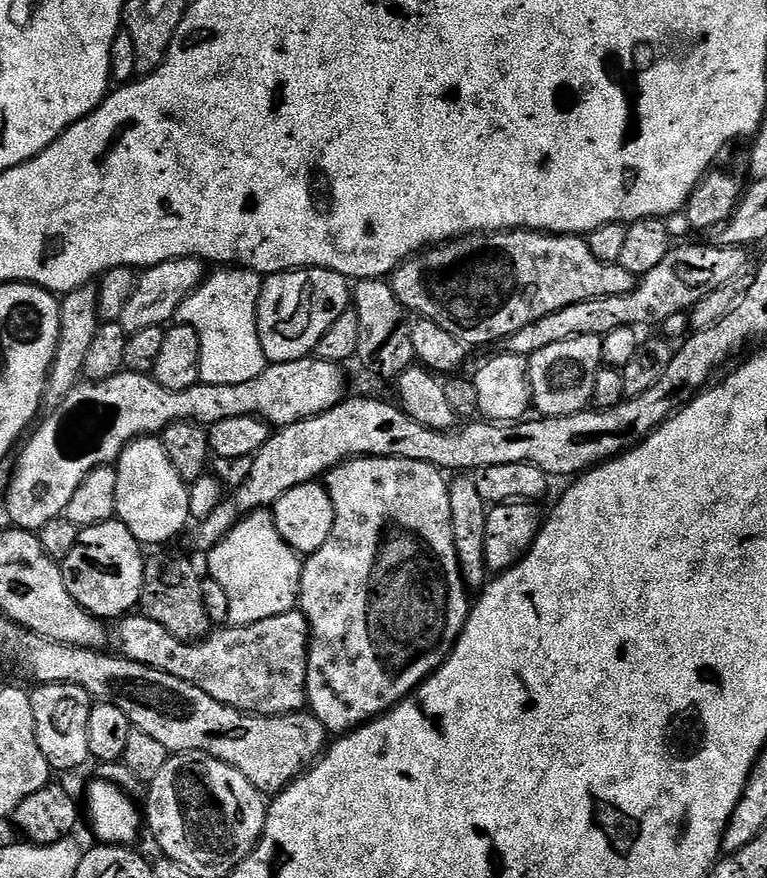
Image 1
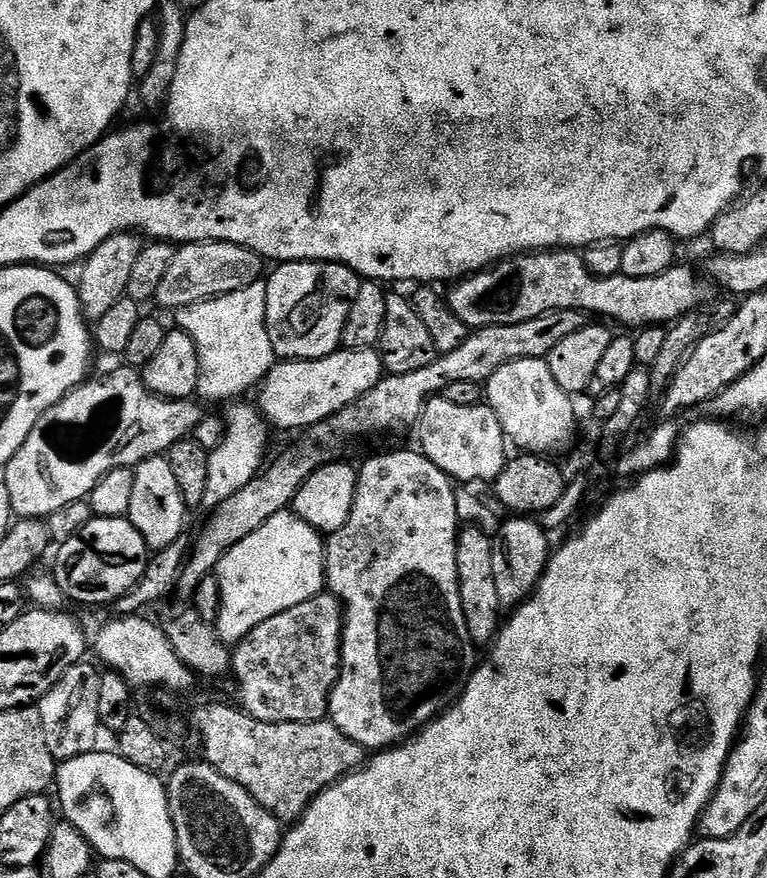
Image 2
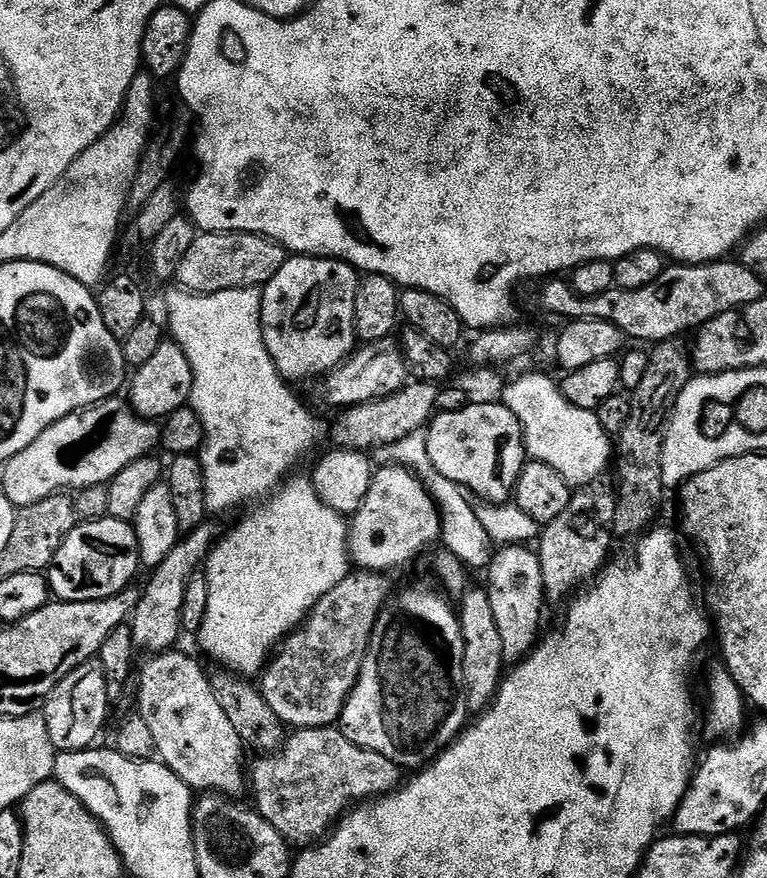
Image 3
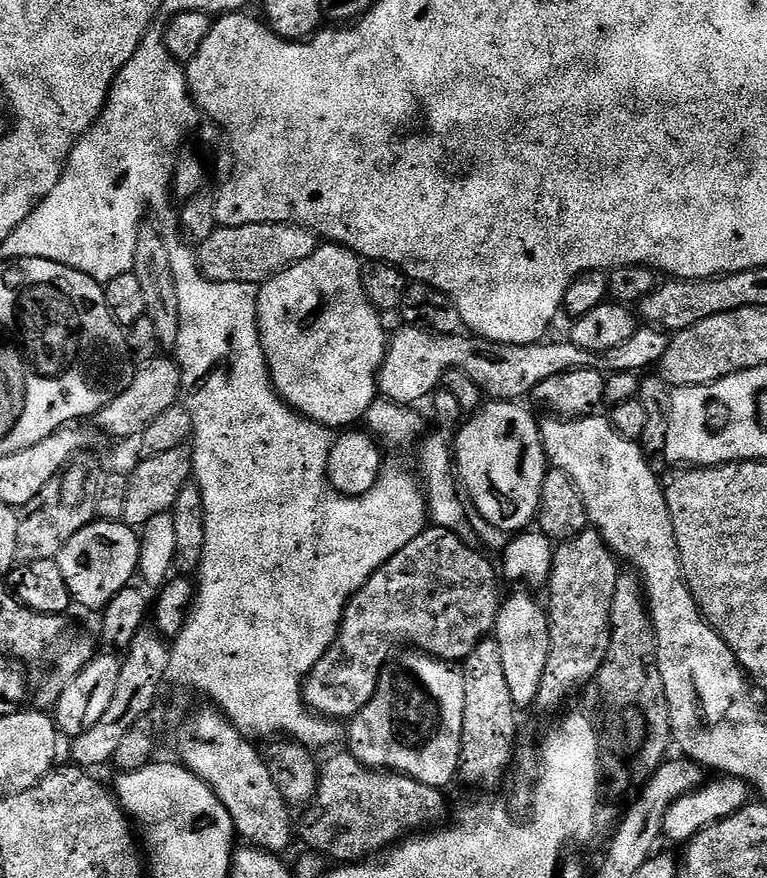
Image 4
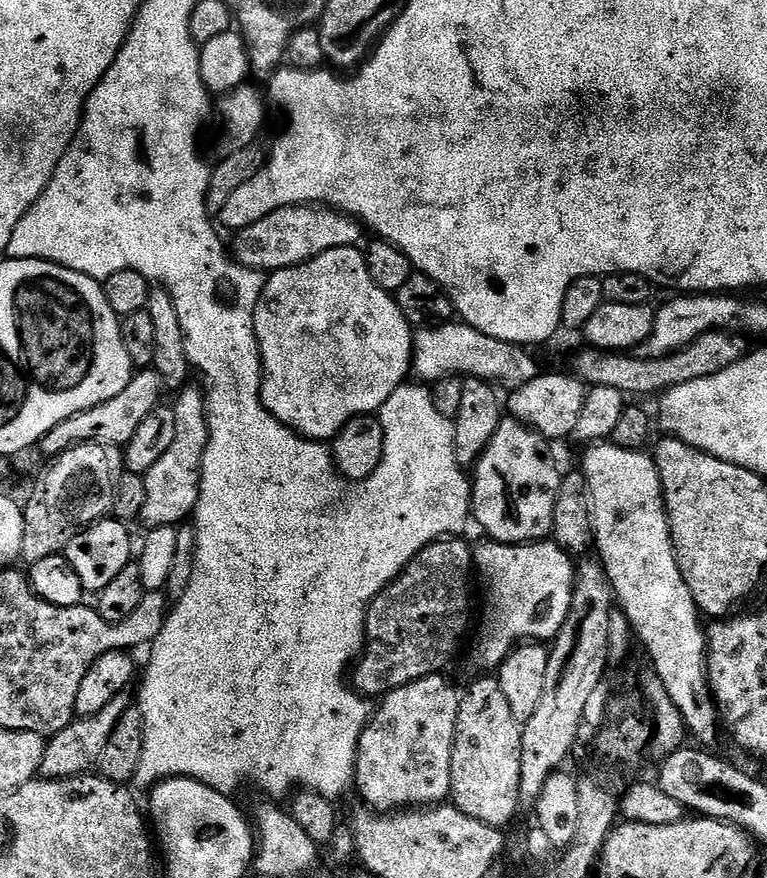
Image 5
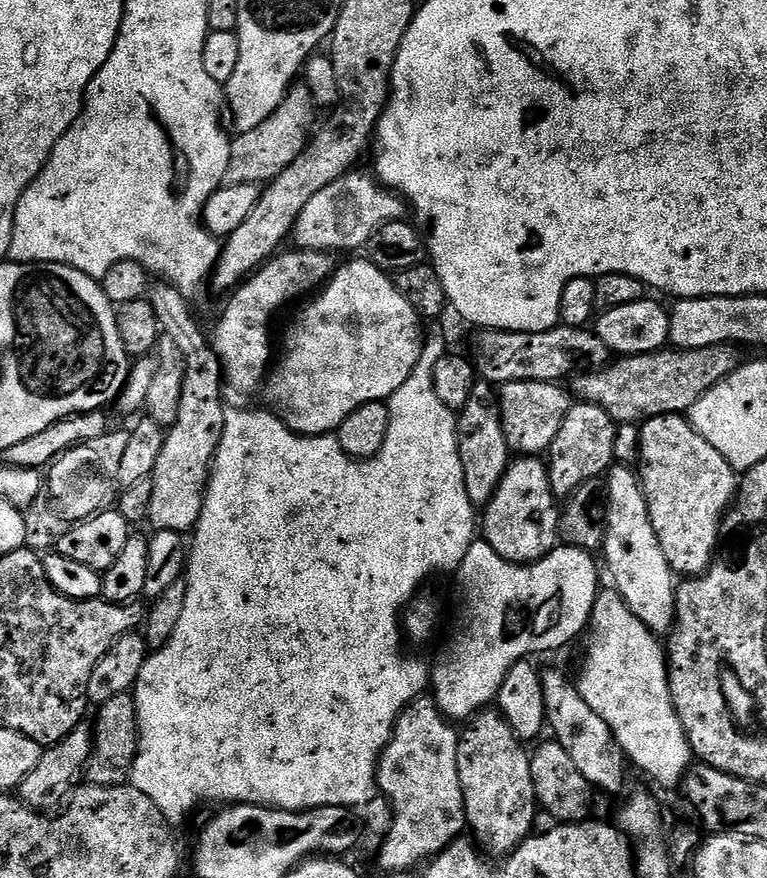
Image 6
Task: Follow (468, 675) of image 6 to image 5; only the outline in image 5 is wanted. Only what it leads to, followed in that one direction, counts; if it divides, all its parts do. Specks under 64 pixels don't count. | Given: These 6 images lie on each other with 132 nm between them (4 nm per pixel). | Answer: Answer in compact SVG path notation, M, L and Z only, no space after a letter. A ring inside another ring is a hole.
M484 538L472 548L475 575L480 575L484 587L484 613L480 616L480 629L476 632L476 645L472 648L472 664L480 670L496 670L514 646L521 642L549 642L569 623L572 614L572 586L576 582L573 557L563 552L554 542L534 544L498 544Z

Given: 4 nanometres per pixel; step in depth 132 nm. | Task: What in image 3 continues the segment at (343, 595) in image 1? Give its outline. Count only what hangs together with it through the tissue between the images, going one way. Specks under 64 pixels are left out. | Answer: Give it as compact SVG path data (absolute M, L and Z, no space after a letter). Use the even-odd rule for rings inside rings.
M385 464L372 473L370 490L366 502L350 520L350 560L357 569L365 572L391 573L391 568L404 568L411 560L416 560L432 543L441 539L441 516L423 479L409 468L398 464ZM408 588L405 592L397 591L395 595L385 604L384 609L380 611L378 622L374 626L374 634L370 638L370 646L366 650L366 658L362 662L362 670L358 674L358 682L346 702L338 721L340 731L354 742L354 746L362 746L366 750L374 750L390 762L394 762L402 770L419 770L432 763L461 732L464 731L470 720L468 703L466 702L466 682L462 674L462 654L464 653L464 643L460 633L460 618L455 607L448 605L449 597L444 594L435 592L432 588Z

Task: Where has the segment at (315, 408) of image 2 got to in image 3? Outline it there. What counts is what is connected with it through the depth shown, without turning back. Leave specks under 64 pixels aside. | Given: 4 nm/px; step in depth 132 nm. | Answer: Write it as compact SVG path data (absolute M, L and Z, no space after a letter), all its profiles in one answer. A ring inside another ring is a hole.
M395 339L364 344L352 353L339 368L329 372L324 384L324 396L336 410L353 408L356 404L370 404L390 394L400 392L410 380L410 365L405 349Z

